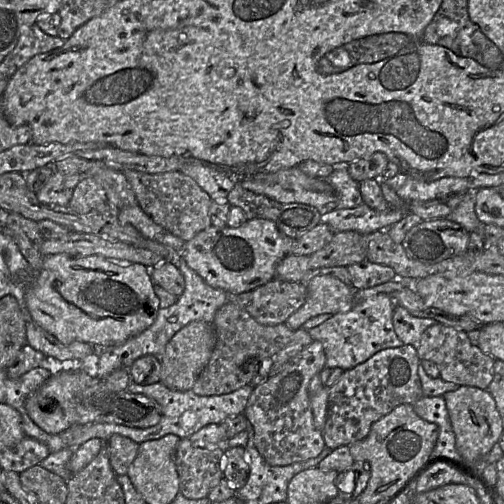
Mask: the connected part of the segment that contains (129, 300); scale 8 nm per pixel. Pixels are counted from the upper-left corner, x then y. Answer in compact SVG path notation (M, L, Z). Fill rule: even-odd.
M101 255L45 256L42 269L27 288L25 301L32 321L60 342L79 341L96 348L117 345L139 334L153 323L159 310L148 267Z

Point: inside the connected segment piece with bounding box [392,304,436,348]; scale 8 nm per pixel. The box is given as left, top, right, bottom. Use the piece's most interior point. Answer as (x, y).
(408, 328)

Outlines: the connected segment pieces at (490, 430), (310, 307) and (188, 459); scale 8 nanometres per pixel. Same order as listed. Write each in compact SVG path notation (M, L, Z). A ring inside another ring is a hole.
M459 385L455 390L442 395L445 400L456 450L461 458L454 458L458 468L473 476L482 476L478 471L482 459L490 452L503 434L503 423L495 400L488 390Z
M307 274L304 277L304 283L307 289L305 302L284 322L292 331L300 329L304 322L317 315L328 314L331 316L348 312L355 303L355 290L351 285L347 285L332 276L317 275L308 279Z
M188 438L180 439L175 455L176 470L179 477L179 491L188 499L206 498L223 479L224 446L195 447Z

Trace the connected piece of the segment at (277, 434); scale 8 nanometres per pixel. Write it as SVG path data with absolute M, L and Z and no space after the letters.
M313 340L280 366L276 373L253 388L244 414L254 432L255 447L269 465L287 466L305 461L317 457L324 449L322 433L314 425L308 386L325 363L322 343Z

